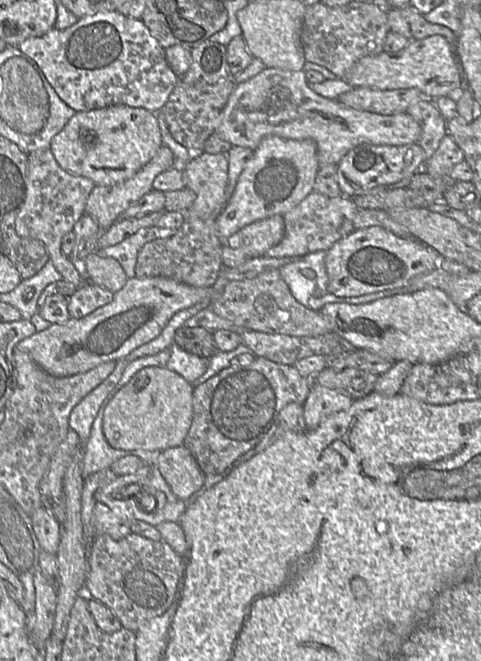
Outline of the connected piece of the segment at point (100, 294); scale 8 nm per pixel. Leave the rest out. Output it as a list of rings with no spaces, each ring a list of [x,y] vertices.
[[[84,275],[84,283],[76,291],[73,293],[72,296],[68,298],[68,312],[70,318],[83,318],[96,309],[110,303],[113,300],[114,297],[113,292],[107,291],[106,289],[103,289],[99,286],[96,286],[92,283],[87,283],[85,281],[85,275]]]

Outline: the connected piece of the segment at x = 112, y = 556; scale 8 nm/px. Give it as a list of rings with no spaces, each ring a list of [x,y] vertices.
[[[98,534],[94,538],[88,550],[87,568],[88,571],[83,587],[87,589],[88,597],[90,599],[98,600],[99,602],[103,603],[108,608],[110,608],[117,616],[117,618],[120,620],[122,628],[136,632],[145,622],[164,614],[173,604],[180,590],[180,579],[182,578],[184,573],[185,560],[163,540],[154,541],[137,534],[129,534],[128,536],[122,539],[115,540],[107,534]]]

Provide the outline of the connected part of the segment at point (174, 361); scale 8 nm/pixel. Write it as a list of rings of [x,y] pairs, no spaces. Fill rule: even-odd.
[[[174,342],[169,345],[169,349],[171,354],[165,367],[177,372],[195,386],[196,381],[207,370],[208,358],[189,353]]]

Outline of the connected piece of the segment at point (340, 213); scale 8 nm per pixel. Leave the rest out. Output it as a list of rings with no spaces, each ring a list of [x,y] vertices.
[[[313,191],[282,215],[284,236],[276,246],[265,253],[265,256],[298,258],[320,250],[327,252],[337,241],[357,231],[354,230],[353,219],[358,211],[353,199],[349,197],[333,198]]]

